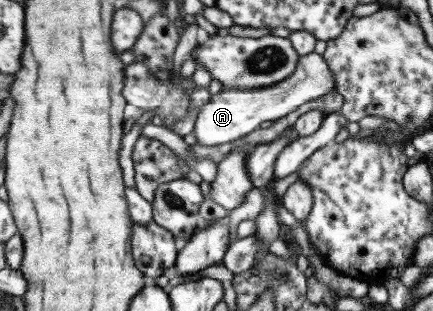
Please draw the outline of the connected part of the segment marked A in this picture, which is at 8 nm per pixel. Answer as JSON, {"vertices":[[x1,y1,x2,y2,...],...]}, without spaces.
{"vertices":[[313,52,301,55,294,73,278,84,255,89,222,88,217,94,211,95,210,100,198,110,191,135,195,135,202,146,229,143,257,130,265,121,275,122,285,118,304,103,319,99,335,87,334,73,321,54]]}

